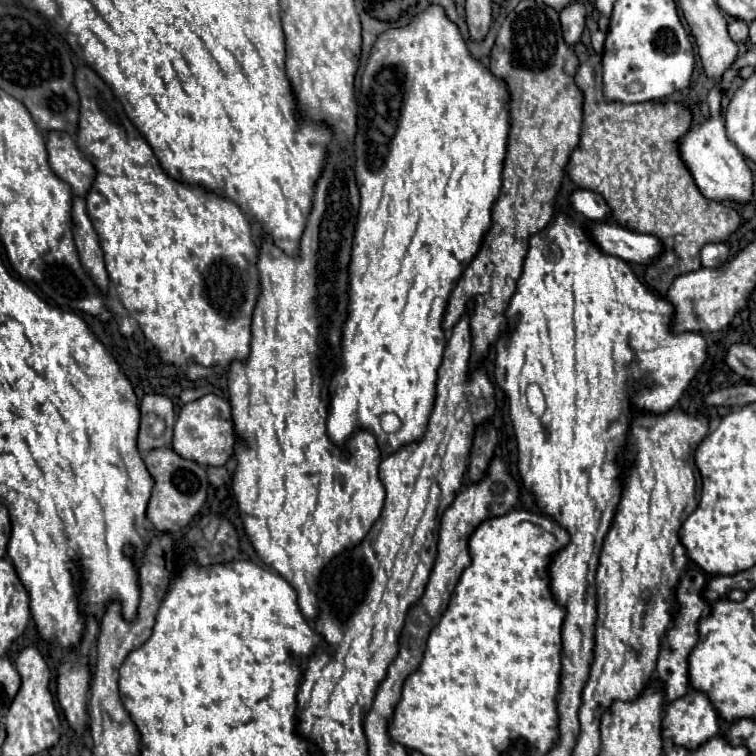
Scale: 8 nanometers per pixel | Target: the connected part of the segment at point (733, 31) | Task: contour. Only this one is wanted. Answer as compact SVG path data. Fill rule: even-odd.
M733 19L729 23L729 35L733 41L745 41L747 39L747 23L741 19Z

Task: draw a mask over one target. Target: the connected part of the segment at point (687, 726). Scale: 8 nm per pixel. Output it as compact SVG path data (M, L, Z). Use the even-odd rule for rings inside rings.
M689 689L681 699L667 705L663 717L663 739L695 749L719 733L719 713L703 691Z

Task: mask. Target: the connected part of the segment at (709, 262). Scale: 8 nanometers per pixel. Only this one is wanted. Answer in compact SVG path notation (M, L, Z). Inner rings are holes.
M709 243L701 249L701 265L709 269L717 269L719 265L725 265L729 259L729 249L723 243Z

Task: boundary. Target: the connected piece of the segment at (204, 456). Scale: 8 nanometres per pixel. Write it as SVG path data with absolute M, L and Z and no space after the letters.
M209 393L181 407L175 423L173 445L171 445L173 451L177 451L181 457L197 461L199 465L225 465L237 443L239 443L239 437L235 435L235 429L233 429L227 399L215 393Z

